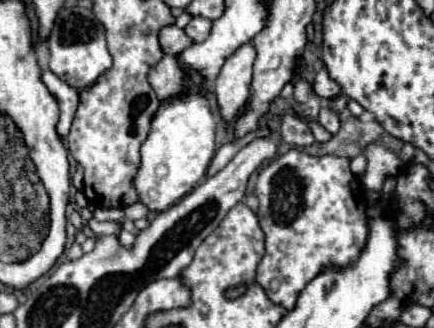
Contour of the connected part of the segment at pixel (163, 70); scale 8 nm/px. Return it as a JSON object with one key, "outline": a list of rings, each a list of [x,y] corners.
{"outline":[[[165,55],[149,71],[149,83],[153,85],[153,89],[155,89],[161,103],[179,97],[187,87],[187,79],[185,79],[183,71],[179,69],[175,57],[169,57],[169,55]]]}

